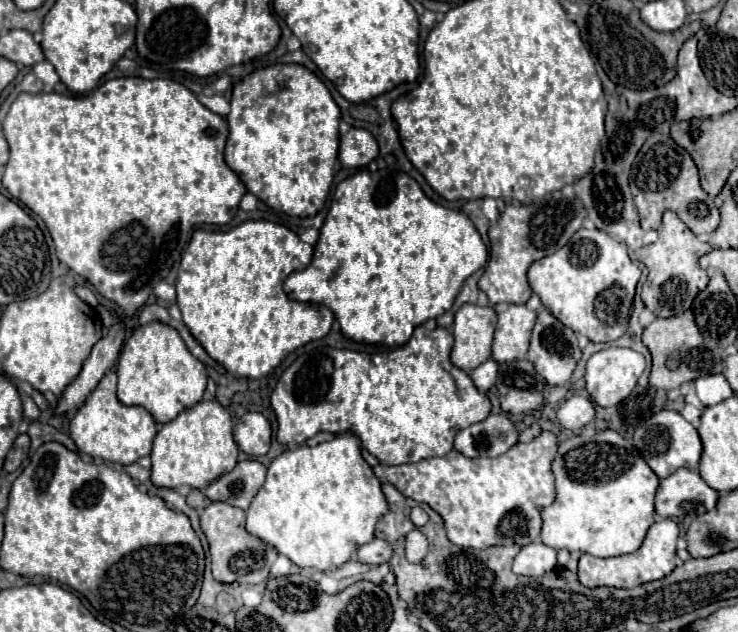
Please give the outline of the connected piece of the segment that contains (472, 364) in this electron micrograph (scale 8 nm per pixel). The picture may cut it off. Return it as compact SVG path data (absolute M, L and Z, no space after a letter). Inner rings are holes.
M462 305L454 317L454 349L452 349L452 363L462 371L472 371L492 355L492 335L496 329L496 313L492 307L480 305Z

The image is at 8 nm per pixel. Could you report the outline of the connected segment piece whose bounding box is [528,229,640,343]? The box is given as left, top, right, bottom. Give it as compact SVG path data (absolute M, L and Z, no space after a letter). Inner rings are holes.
M578 229L568 245L558 249L554 255L548 255L540 261L534 261L528 269L528 281L536 295L540 295L544 307L550 309L550 313L560 319L566 327L572 331L588 337L594 343L610 343L624 335L626 325L620 325L620 333L608 333L608 327L598 319L594 301L596 297L618 283L628 295L634 295L636 283L640 279L640 269L630 261L626 245L620 245L620 241L608 237L604 231L590 231L590 229Z

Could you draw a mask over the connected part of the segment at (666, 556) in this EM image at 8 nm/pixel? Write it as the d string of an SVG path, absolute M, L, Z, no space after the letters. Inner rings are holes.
M662 519L656 521L648 533L644 543L640 545L638 551L630 555L620 555L620 557L608 557L608 559L598 559L592 555L582 555L578 561L578 579L584 587L622 587L622 589L632 589L648 581L656 581L672 573L672 569L678 567L676 559L677 539L680 529L672 519Z

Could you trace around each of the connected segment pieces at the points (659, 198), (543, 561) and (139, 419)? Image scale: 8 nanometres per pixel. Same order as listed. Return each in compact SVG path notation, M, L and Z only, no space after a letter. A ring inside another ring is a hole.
M652 133L646 143L642 145L630 173L630 189L634 195L636 209L640 213L640 225L644 231L658 229L662 223L662 213L666 209L674 211L684 225L690 227L694 235L712 233L720 223L718 207L714 205L714 199L700 187L698 169L688 155L686 149L676 145L670 135Z
M534 541L520 549L520 553L514 557L514 573L518 575L530 575L540 577L556 567L556 551L542 541Z
M108 371L98 387L86 397L78 407L74 419L70 421L70 437L82 453L100 457L104 461L130 465L136 459L150 455L152 441L156 437L156 423L144 407L126 407L116 399L116 373Z

